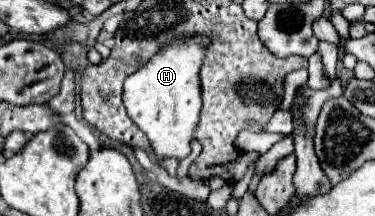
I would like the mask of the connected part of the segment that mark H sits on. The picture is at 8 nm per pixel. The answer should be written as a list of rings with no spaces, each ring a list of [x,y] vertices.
[[[193,37],[193,39],[183,39],[183,41],[177,39],[177,43],[169,43],[169,47],[161,55],[155,55],[149,63],[145,63],[141,71],[125,79],[123,103],[127,107],[127,115],[147,135],[157,159],[163,159],[163,157],[183,159],[191,153],[189,143],[193,139],[193,131],[197,127],[197,119],[201,111],[201,83],[197,79],[197,69],[201,69],[201,55],[205,55],[207,41],[209,39],[205,37]]]

